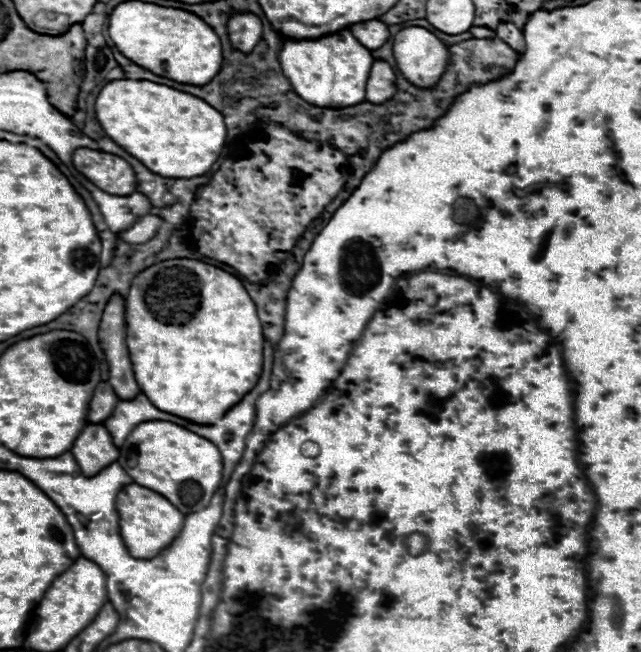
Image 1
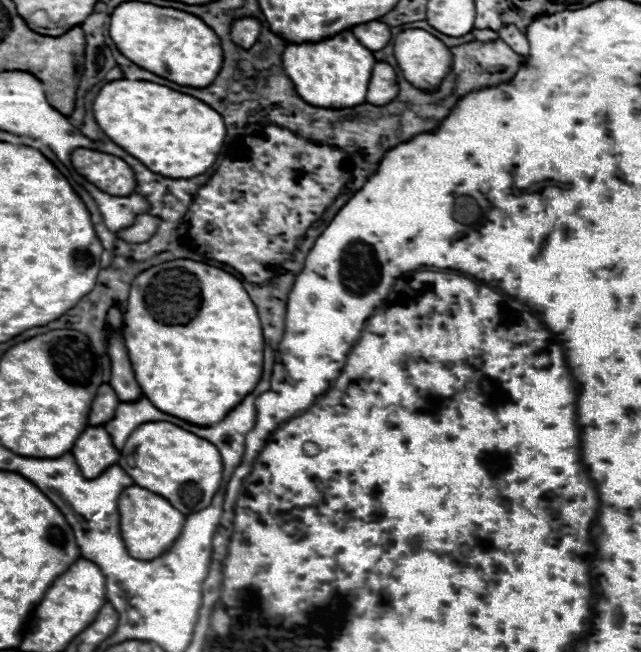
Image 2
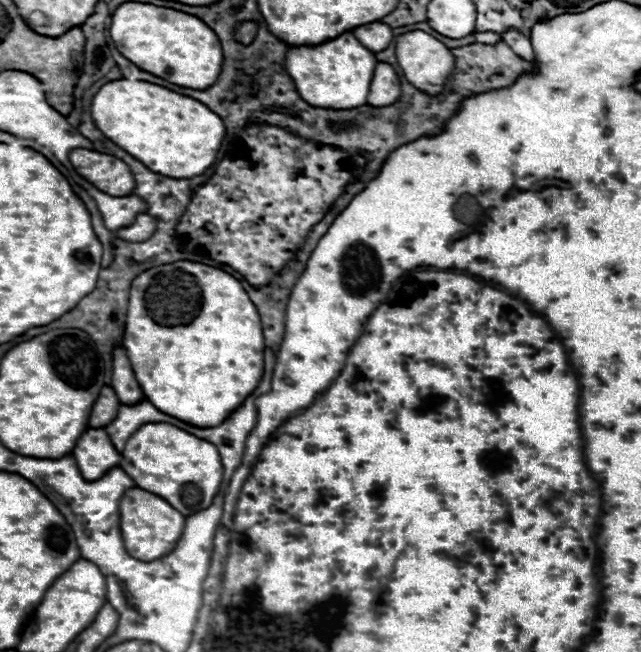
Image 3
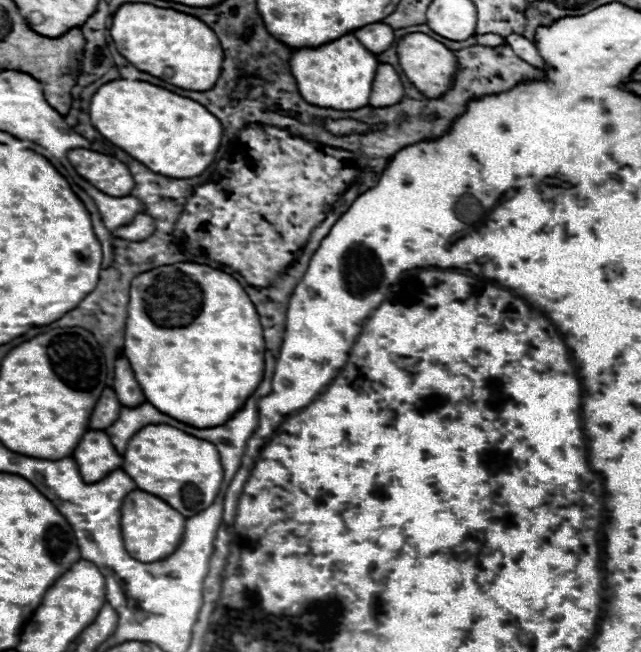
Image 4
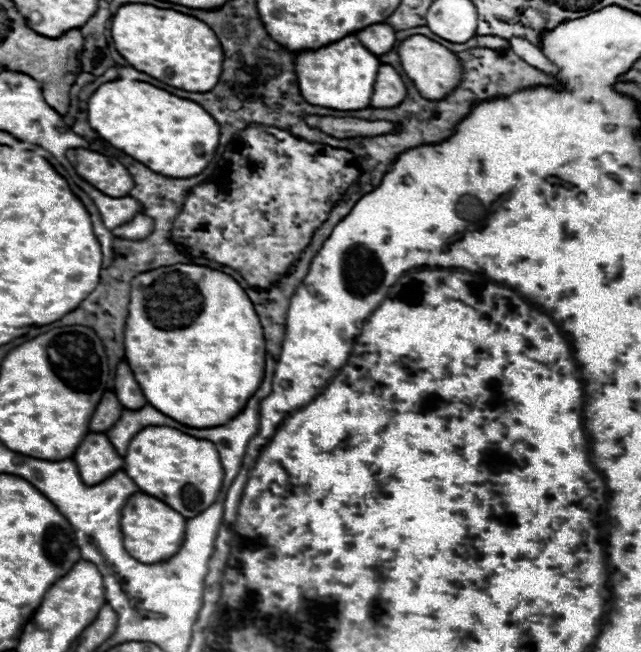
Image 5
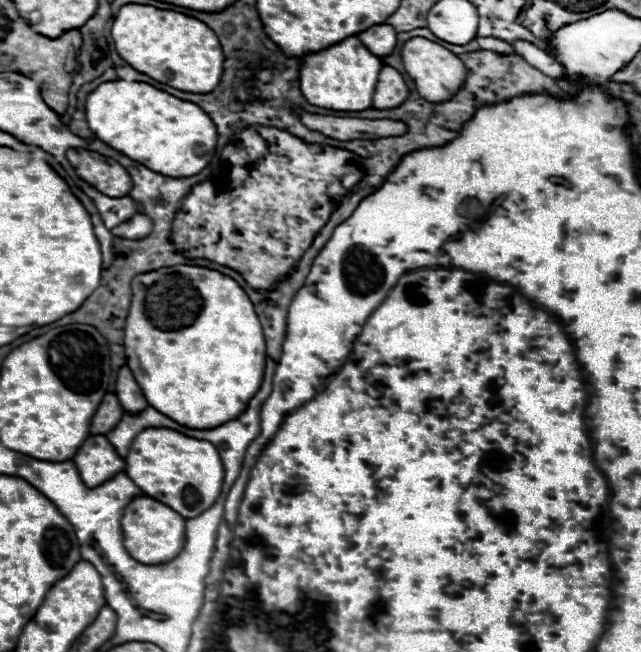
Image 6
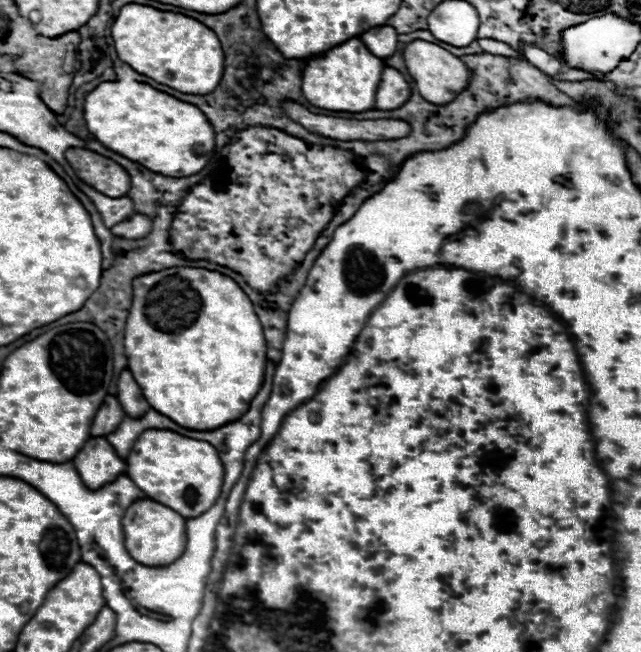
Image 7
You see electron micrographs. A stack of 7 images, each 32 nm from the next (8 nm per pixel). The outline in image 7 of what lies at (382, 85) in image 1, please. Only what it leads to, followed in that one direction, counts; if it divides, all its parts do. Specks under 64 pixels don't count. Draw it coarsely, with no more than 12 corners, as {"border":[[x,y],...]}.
{"border":[[386,66],[376,108],[394,110],[410,98],[404,76]]}

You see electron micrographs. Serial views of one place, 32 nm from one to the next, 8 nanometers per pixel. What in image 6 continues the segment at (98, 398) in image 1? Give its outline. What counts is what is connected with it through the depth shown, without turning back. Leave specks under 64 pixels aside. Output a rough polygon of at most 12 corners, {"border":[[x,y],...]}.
{"border":[[116,394],[104,400],[92,418],[92,434],[110,432],[124,408]]}

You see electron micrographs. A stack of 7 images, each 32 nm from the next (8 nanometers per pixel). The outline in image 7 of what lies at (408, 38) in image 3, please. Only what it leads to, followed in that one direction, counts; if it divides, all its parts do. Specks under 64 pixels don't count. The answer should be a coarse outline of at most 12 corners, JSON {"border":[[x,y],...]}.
{"border":[[426,40],[402,56],[428,102],[450,102],[468,84],[464,62]]}

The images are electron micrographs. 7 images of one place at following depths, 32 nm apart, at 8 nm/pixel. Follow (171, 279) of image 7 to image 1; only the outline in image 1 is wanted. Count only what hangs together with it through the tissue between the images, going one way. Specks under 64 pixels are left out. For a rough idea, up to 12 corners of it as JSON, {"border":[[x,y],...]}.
{"border":[[152,264],[126,296],[136,382],[216,422],[256,386],[264,332],[230,272]]}

